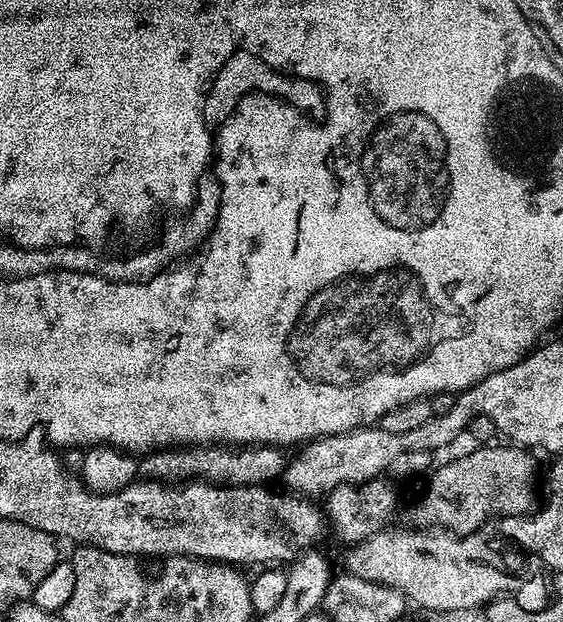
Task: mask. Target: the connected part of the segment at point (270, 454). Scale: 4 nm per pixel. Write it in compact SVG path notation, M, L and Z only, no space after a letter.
M220 444L174 448L169 452L150 452L141 460L146 463L147 474L176 474L176 466L182 466L183 481L201 481L214 486L258 486L277 481L285 470L286 457L279 447L253 446L234 447Z

